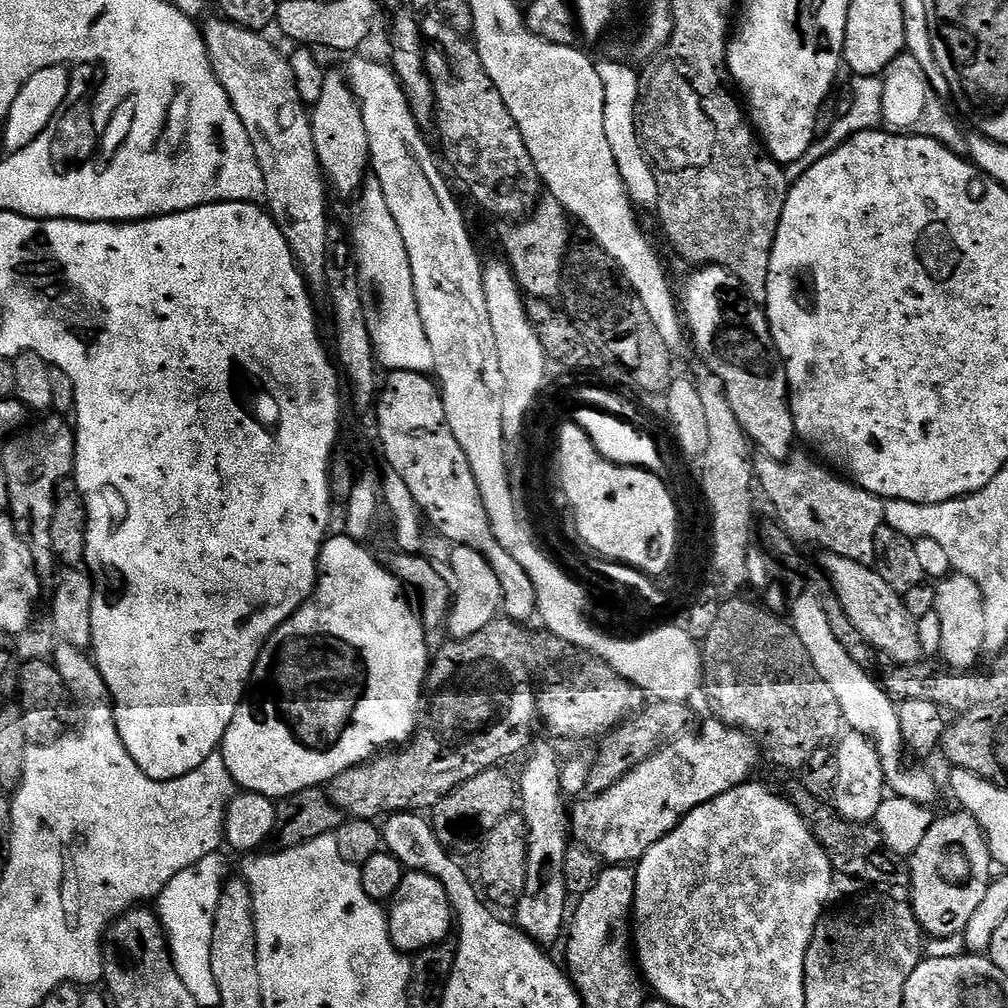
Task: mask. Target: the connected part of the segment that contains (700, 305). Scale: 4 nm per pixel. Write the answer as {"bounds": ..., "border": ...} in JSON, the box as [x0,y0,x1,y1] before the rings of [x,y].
{"bounds":[678,264,798,460],"border":[[[706,264],[697,267],[684,280],[684,289],[679,289],[678,303],[682,309],[682,319],[686,325],[690,344],[696,347],[700,355],[699,363],[712,371],[722,382],[730,410],[738,418],[738,426],[748,436],[757,449],[760,448],[770,460],[787,460],[793,455],[795,444],[798,444],[796,423],[792,417],[792,406],[788,390],[788,375],[784,372],[784,361],[781,360],[776,343],[770,330],[767,311],[761,305],[748,299],[738,278],[717,264]]]}

